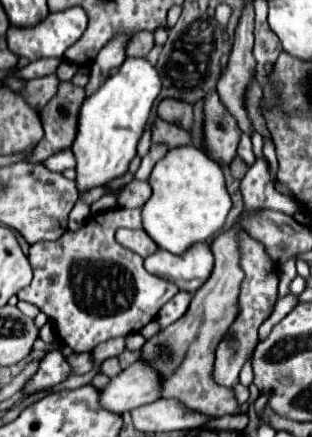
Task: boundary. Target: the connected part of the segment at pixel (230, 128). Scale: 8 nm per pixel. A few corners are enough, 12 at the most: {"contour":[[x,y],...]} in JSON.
{"contour":[[205,102],[207,152],[223,162],[237,154],[241,130],[219,102]]}

